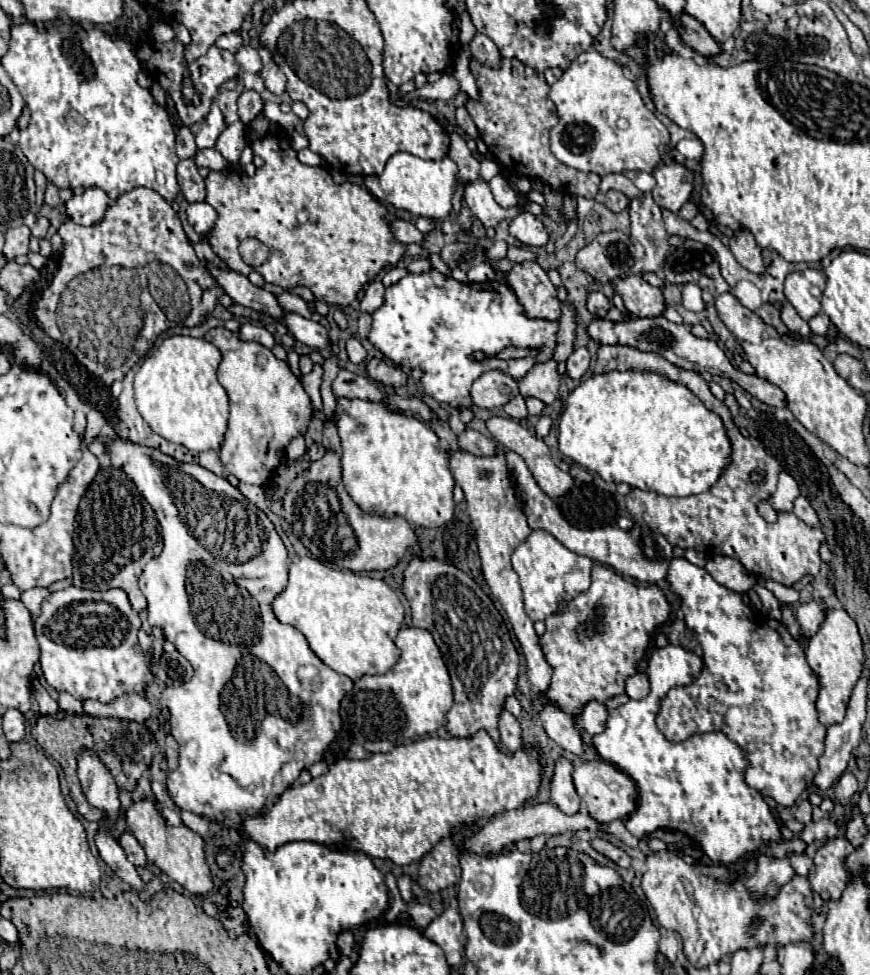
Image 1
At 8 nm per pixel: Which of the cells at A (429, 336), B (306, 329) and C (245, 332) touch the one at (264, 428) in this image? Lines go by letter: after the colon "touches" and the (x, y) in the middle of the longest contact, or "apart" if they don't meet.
A: apart
B: apart
C: touches (253, 341)

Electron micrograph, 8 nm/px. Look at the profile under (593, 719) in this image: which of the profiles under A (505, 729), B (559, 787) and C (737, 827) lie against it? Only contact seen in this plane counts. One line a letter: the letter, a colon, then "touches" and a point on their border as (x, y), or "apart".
A: apart
B: apart
C: touches (604, 727)

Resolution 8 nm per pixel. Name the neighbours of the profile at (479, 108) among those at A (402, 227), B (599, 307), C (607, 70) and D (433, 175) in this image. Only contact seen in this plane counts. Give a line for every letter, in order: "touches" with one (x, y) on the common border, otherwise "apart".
A: apart
B: apart
C: touches (549, 141)
D: apart

